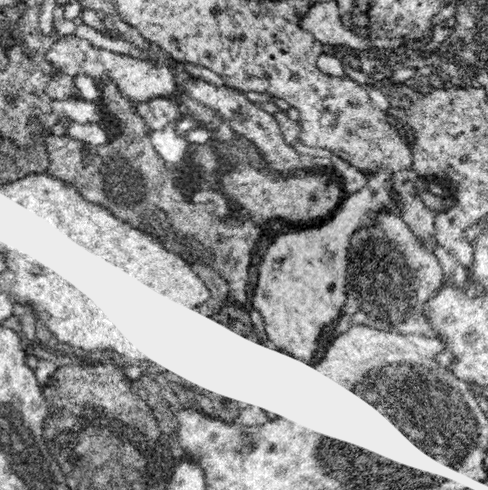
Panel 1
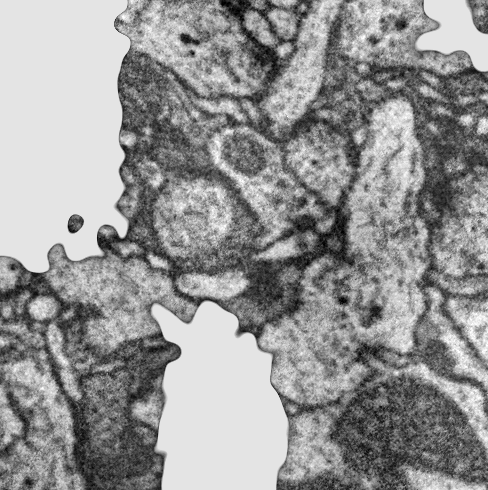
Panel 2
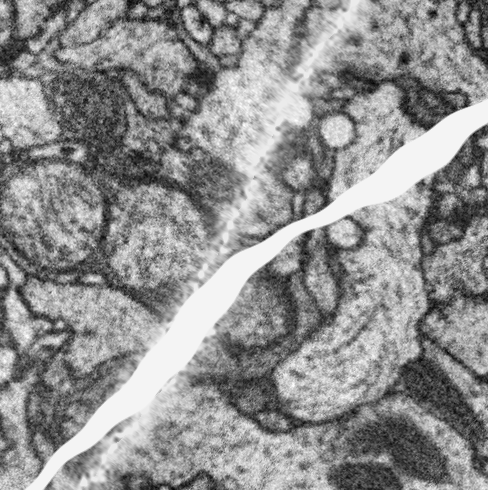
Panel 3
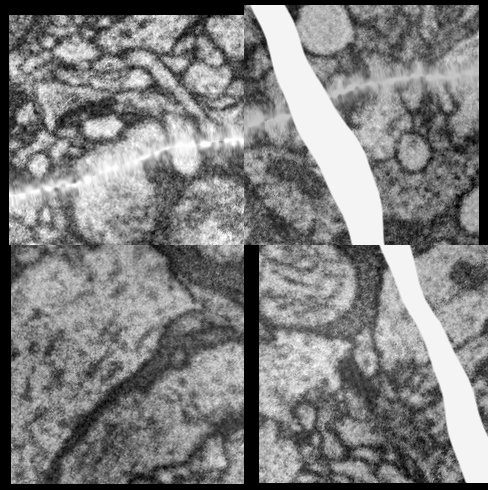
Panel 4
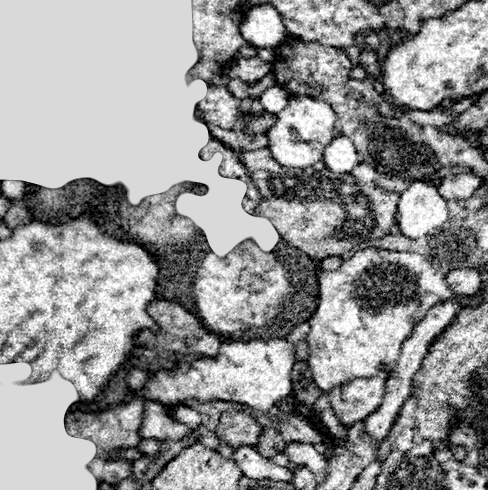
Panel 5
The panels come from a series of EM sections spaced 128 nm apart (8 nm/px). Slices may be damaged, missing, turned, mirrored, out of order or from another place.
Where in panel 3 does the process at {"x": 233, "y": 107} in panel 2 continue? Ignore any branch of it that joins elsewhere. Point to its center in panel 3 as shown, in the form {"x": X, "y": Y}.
{"x": 151, "y": 103}

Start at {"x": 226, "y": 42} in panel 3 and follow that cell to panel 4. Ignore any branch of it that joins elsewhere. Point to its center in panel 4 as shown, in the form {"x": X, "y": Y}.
{"x": 199, "y": 77}

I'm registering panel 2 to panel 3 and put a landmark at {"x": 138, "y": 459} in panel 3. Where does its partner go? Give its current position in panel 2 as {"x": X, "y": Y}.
{"x": 151, "y": 434}

